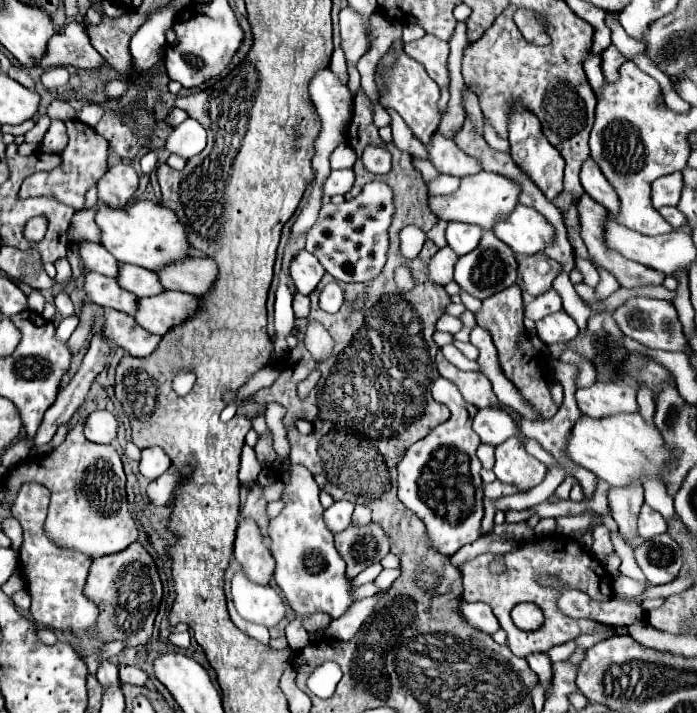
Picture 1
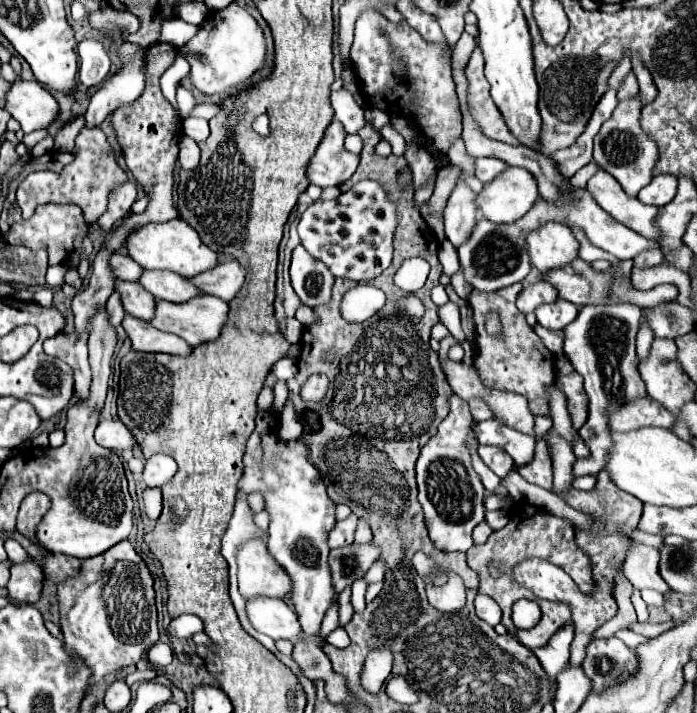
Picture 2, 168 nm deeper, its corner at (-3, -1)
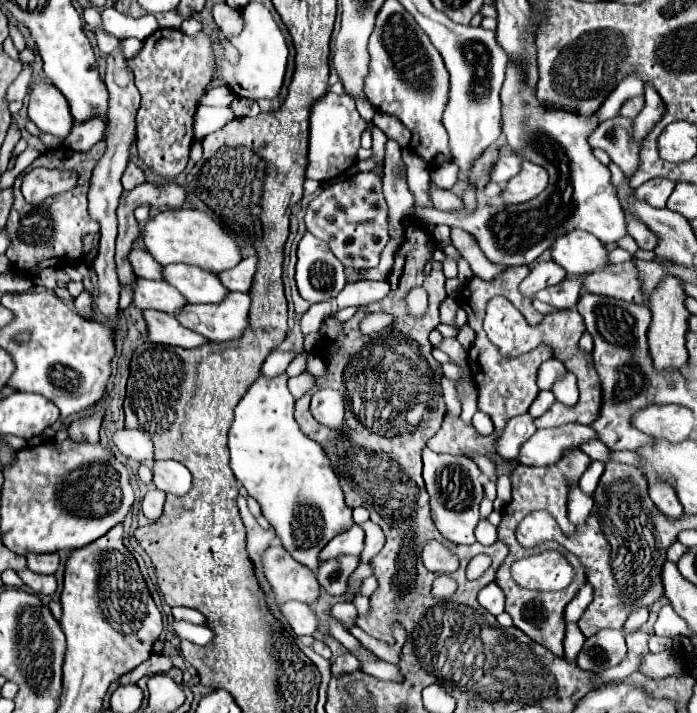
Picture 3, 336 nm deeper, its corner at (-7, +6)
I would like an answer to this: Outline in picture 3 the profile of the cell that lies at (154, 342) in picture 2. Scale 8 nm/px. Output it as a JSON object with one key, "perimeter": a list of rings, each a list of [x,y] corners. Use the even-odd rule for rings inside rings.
{"perimeter":[[[144,310],[142,316],[148,326],[148,340],[154,344],[198,348],[208,342],[204,336],[178,324],[174,314],[166,314],[166,312],[158,312],[158,310]]]}

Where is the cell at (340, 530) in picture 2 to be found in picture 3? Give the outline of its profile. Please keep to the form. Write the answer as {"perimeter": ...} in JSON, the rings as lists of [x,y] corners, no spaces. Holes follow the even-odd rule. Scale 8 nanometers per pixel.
{"perimeter":[[[352,524],[352,528],[348,528],[346,532],[334,536],[320,552],[320,560],[328,560],[328,558],[338,558],[342,554],[356,554],[360,556],[362,552],[362,542],[364,542],[364,532],[358,524]]]}

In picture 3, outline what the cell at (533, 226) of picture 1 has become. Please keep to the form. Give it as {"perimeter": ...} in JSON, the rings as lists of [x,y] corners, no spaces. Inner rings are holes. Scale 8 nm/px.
{"perimeter":[[[572,230],[554,240],[550,246],[552,260],[562,266],[570,276],[582,276],[596,272],[608,264],[608,250],[596,238],[584,230]]]}

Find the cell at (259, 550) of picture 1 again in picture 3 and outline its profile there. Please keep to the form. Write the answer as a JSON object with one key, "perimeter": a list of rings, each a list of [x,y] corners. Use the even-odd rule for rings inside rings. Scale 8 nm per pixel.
{"perimeter":[[[272,544],[262,552],[260,566],[278,604],[288,600],[310,604],[318,598],[320,586],[316,576],[298,564],[280,544]]]}

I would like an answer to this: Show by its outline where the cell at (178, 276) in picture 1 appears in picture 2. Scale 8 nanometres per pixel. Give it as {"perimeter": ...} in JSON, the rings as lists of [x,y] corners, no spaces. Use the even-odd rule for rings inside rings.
{"perimeter":[[[222,261],[218,267],[214,267],[214,271],[196,275],[190,281],[208,295],[216,295],[224,301],[232,301],[244,283],[244,275],[246,271],[238,261]]]}

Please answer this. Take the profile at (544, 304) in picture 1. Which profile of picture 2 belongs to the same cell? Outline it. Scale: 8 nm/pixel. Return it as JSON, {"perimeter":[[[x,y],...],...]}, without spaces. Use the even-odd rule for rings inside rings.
{"perimeter":[[[536,281],[528,287],[524,287],[516,299],[516,307],[522,311],[522,313],[530,313],[534,311],[538,305],[542,303],[552,303],[556,299],[556,291],[550,283],[544,283],[544,281]]]}

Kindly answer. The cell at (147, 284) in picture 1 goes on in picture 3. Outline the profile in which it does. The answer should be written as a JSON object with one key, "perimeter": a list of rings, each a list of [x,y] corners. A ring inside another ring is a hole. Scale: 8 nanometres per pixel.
{"perimeter":[[[168,264],[162,268],[162,278],[174,286],[190,304],[222,302],[228,290],[214,272],[206,272],[188,264]]]}

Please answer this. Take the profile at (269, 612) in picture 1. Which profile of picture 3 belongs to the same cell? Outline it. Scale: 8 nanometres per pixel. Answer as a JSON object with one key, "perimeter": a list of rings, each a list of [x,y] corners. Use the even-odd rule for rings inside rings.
{"perimeter":[[[304,602],[280,604],[280,612],[288,620],[294,634],[298,634],[298,636],[310,636],[318,630],[318,618],[310,610],[310,606]]]}

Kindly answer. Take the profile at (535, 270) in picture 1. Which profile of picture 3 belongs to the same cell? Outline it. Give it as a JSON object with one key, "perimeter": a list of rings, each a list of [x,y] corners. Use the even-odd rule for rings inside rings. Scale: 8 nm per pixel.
{"perimeter":[[[632,262],[608,264],[598,272],[590,272],[582,276],[582,290],[590,294],[642,304],[638,272]]]}

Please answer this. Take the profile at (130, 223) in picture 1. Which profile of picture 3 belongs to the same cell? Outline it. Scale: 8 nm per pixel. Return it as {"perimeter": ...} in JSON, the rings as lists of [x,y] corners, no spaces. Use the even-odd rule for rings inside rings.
{"perimeter":[[[176,208],[176,210],[164,210],[156,214],[154,218],[146,222],[142,240],[146,250],[152,254],[152,258],[162,266],[182,262],[182,264],[192,264],[202,270],[218,274],[218,272],[234,268],[242,260],[238,246],[234,242],[234,236],[200,210]]]}

